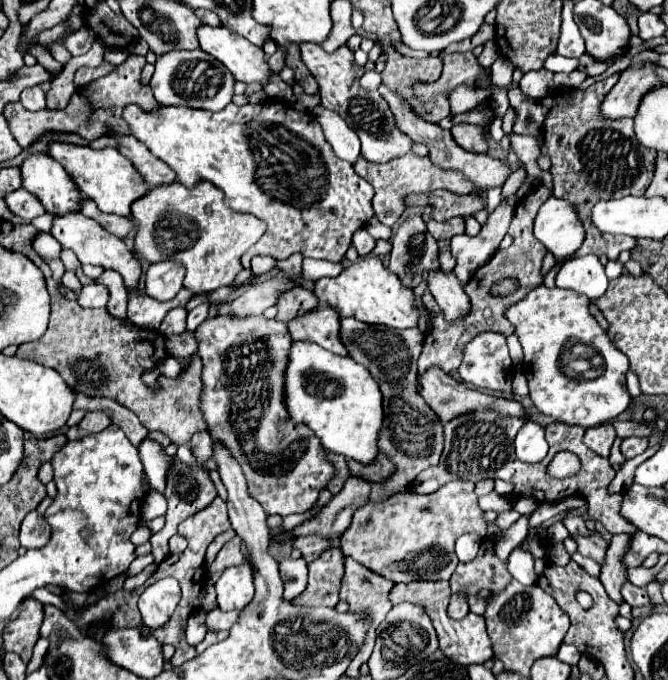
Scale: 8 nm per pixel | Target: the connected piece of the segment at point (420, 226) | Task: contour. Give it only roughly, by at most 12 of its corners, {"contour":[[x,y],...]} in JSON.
{"contour":[[422,217],[394,237],[388,271],[416,289],[438,267],[438,245]]}

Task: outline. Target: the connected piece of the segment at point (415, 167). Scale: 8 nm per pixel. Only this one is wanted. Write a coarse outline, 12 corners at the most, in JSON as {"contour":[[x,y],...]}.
{"contour":[[414,153],[386,163],[360,155],[374,213],[392,227],[410,195],[478,193],[468,179]]}

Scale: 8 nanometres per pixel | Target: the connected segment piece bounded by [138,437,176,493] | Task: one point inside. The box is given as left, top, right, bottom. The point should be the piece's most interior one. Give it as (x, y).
(156, 463)

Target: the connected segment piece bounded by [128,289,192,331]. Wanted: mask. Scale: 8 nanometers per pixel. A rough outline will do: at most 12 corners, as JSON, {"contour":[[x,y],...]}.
{"contour":[[182,289],[160,303],[130,291],[128,319],[142,329],[158,331],[164,315],[192,297]]}

